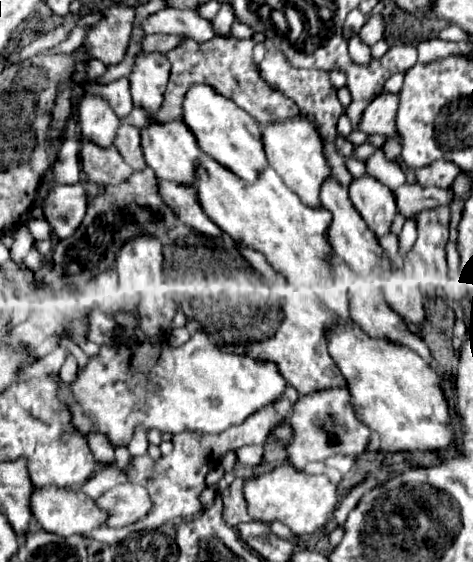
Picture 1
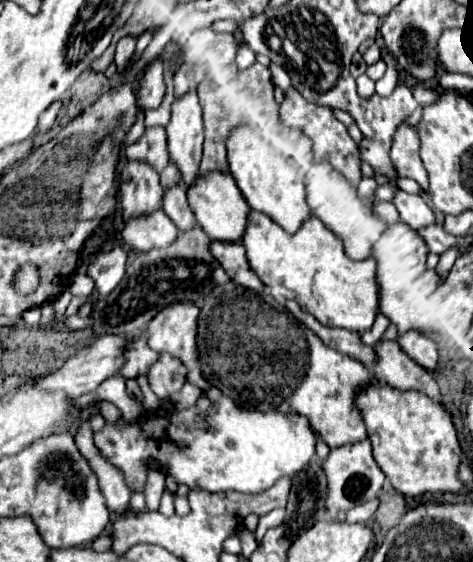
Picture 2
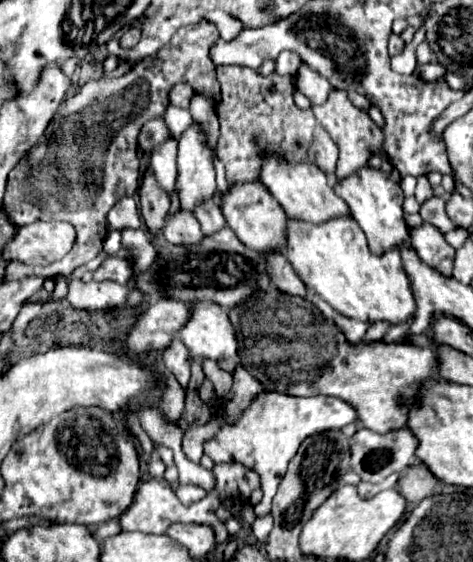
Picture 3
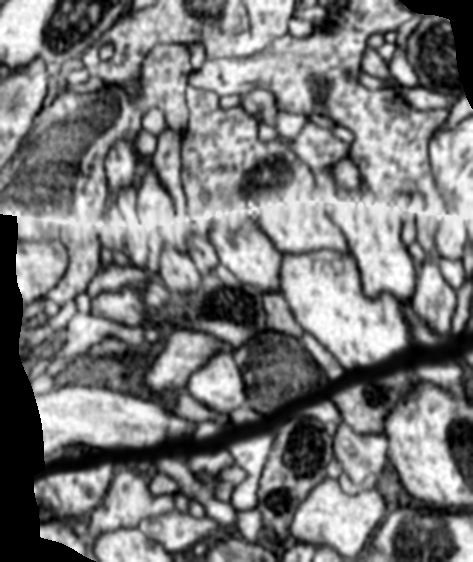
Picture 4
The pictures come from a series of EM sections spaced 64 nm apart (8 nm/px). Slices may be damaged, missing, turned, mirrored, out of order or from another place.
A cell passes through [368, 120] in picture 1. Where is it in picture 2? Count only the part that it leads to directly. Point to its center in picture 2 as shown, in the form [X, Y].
[406, 155]

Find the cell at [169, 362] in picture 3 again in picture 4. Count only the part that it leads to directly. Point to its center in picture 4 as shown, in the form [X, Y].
[184, 407]

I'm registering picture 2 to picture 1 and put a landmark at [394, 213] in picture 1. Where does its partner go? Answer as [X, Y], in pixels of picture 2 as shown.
[426, 257]

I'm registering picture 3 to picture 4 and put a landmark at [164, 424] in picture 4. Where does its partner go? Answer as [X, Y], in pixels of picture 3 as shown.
[168, 379]

